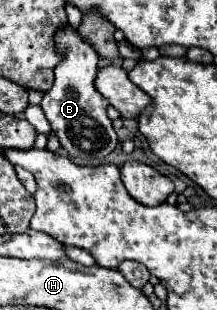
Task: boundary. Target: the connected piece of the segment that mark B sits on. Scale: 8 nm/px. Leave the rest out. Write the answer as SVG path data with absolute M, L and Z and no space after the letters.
M70 26L62 28L56 34L56 44L64 56L64 60L54 68L54 86L44 94L40 106L54 130L54 134L60 138L62 148L80 164L102 164L104 158L116 148L118 140L116 140L116 132L112 128L112 120L106 116L106 108L108 108L108 100L104 96L100 96L100 92L94 86L96 80L96 72L98 72L98 58L96 52L92 52L92 48L88 48L88 44L84 44L84 40L80 40L80 34L76 30L72 30Z

